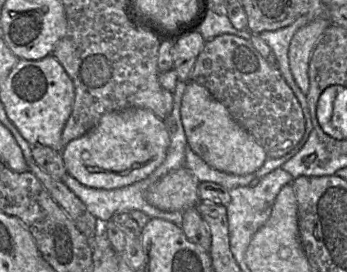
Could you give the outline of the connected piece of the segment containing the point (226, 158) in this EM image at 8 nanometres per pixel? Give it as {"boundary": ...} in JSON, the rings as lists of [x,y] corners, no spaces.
{"boundary":[[[194,81],[186,83],[180,117],[187,144],[212,168],[229,174],[246,175],[260,169],[267,159],[263,147],[232,118],[227,108],[204,86]]]}

